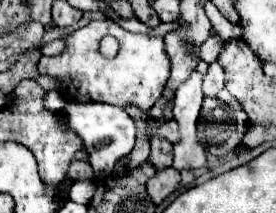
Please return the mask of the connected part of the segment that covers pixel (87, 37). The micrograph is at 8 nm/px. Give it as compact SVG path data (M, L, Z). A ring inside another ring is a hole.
M92 20L90 24L74 30L64 38L66 50L60 56L42 56L38 62L40 74L60 80L60 94L72 102L106 102L116 106L136 104L142 110L150 110L162 96L162 90L170 76L170 58L164 52L162 38L148 38L120 28L114 20ZM112 34L120 42L118 56L106 60L98 52L100 38Z

